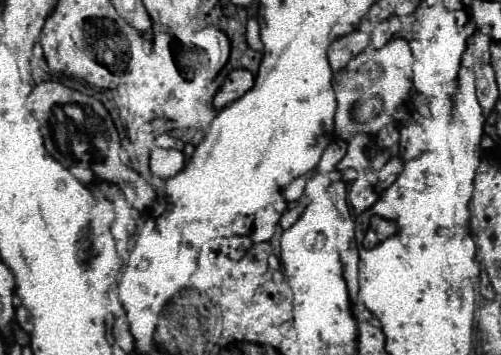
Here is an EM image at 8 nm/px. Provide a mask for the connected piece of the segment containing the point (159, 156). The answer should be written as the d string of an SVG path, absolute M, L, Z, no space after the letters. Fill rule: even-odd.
M155 148L153 154L151 154L151 170L159 176L159 178L171 178L175 176L185 164L185 156L171 148L171 150L165 150L165 148Z

